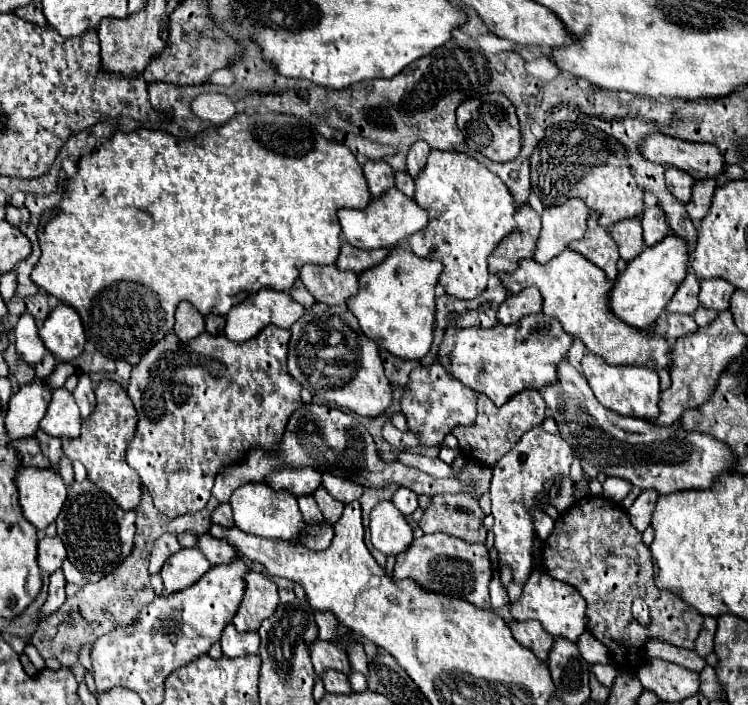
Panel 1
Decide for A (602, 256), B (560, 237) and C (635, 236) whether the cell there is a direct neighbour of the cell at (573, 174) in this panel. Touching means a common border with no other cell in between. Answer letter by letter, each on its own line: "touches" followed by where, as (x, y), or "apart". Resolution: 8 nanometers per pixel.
A: touches (598, 220)
B: touches (570, 199)
C: touches (623, 219)

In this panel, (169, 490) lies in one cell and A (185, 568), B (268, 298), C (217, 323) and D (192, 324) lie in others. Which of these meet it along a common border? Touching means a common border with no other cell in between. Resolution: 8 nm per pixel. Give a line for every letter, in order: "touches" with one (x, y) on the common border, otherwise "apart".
A: apart
B: touches (254, 335)
C: touches (212, 333)
D: touches (188, 339)

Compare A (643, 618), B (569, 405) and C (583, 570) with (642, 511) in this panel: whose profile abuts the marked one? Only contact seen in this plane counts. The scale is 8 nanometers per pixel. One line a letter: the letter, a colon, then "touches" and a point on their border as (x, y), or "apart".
A: apart
B: touches (650, 488)
C: touches (631, 523)

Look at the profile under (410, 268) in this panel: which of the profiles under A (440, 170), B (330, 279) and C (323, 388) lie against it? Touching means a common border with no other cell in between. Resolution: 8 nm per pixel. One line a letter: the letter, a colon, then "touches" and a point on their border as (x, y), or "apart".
A: touches (428, 258)
B: touches (356, 291)
C: touches (361, 328)

